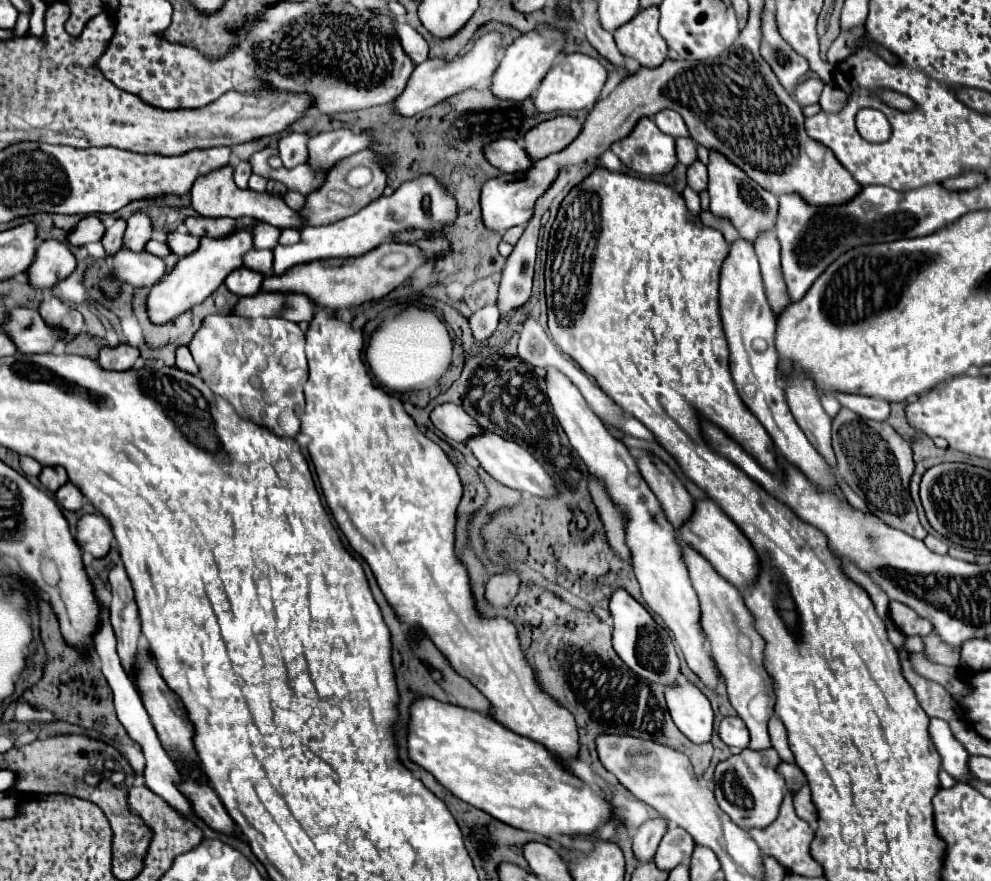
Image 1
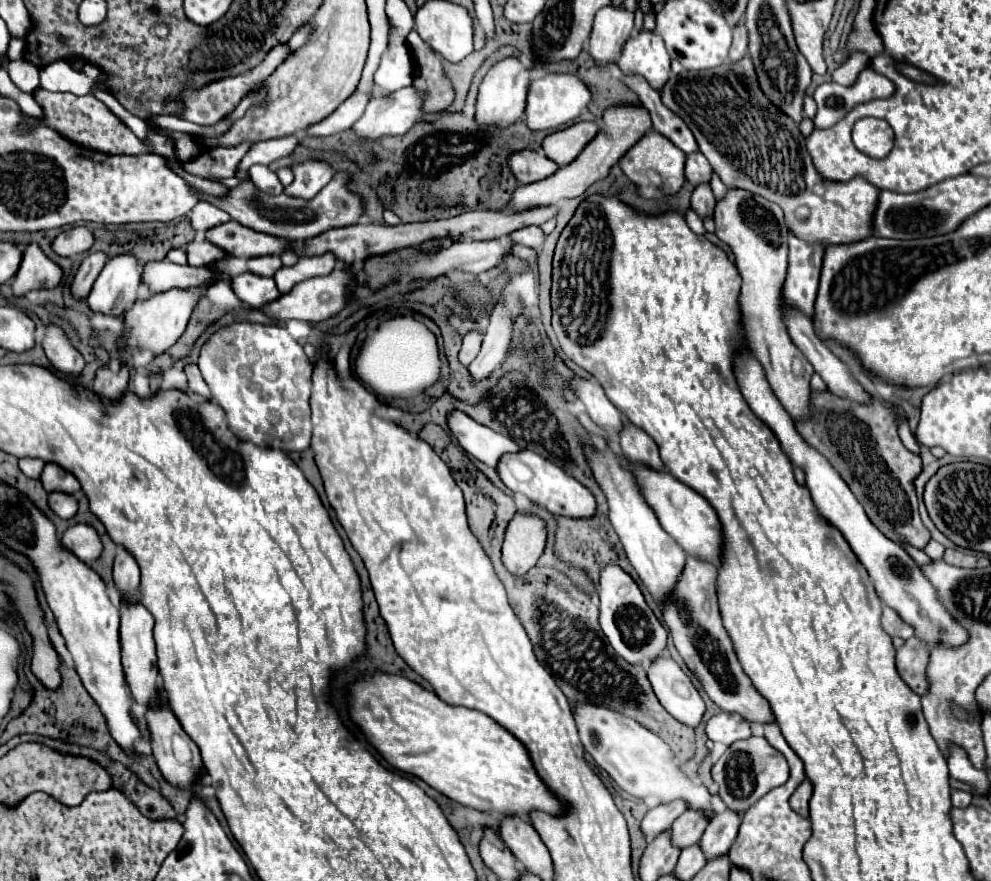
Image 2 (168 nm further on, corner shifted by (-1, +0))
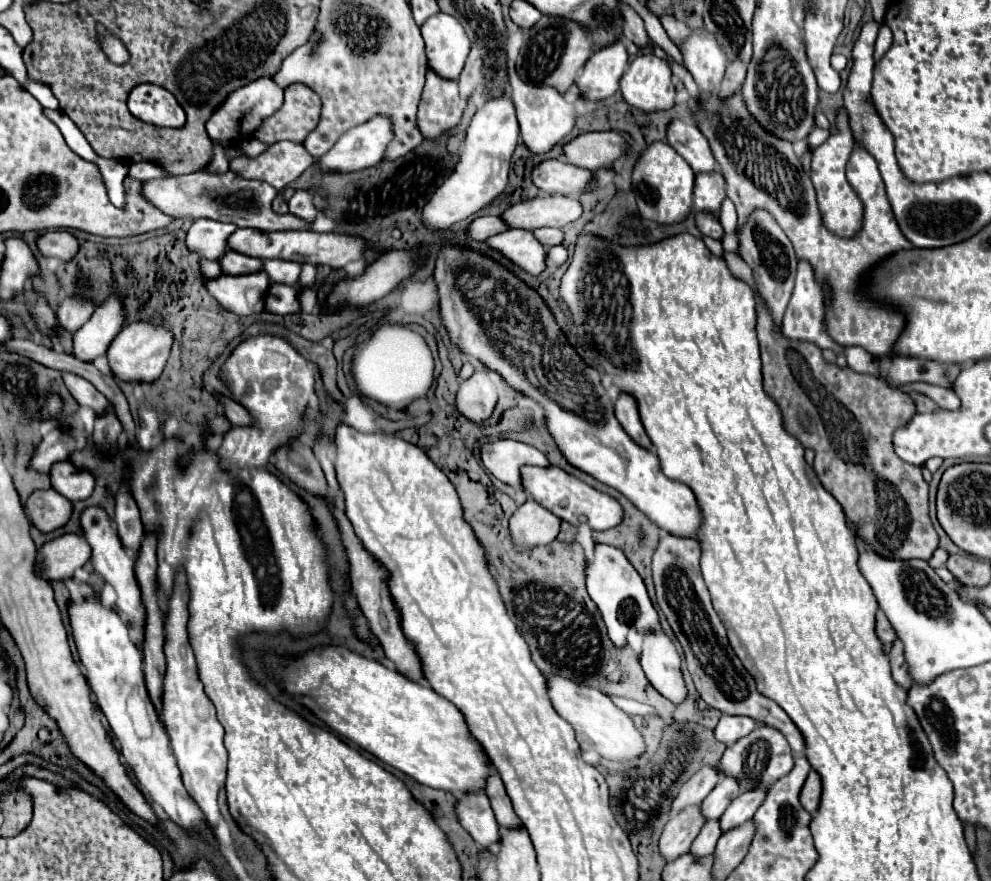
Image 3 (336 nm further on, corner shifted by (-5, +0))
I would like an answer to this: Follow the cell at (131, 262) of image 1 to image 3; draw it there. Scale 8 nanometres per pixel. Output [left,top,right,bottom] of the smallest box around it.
[208,272,270,316]

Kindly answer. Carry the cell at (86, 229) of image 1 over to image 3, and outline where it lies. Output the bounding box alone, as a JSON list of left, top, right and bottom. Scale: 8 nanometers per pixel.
[36,230,78,260]

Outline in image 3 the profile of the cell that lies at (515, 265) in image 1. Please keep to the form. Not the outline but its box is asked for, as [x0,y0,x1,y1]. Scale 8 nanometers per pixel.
[456,368,498,422]

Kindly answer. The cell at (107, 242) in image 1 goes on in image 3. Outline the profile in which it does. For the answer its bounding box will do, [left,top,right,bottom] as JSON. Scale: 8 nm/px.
[56,298,94,332]

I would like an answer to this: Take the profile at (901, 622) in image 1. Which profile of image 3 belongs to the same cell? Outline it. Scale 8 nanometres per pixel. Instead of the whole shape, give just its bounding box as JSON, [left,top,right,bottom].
[876,610,896,646]

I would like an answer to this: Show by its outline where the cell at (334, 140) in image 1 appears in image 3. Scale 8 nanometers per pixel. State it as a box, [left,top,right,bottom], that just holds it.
[288,192,316,224]

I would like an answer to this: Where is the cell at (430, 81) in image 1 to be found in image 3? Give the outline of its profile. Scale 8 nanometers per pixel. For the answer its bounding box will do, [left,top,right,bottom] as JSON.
[318,118,392,172]

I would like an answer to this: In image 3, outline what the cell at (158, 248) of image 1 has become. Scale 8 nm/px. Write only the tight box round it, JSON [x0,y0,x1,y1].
[200,262,224,278]

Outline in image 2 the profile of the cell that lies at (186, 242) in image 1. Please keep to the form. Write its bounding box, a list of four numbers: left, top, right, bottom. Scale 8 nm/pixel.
[186,240,226,266]

